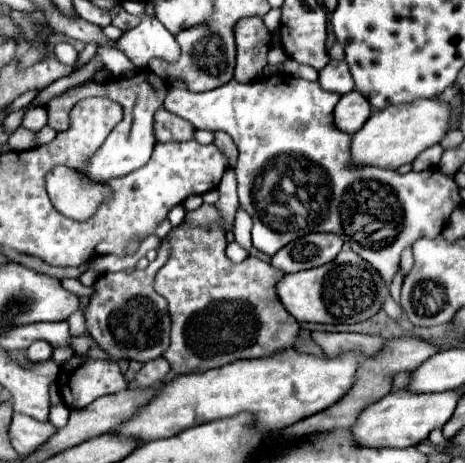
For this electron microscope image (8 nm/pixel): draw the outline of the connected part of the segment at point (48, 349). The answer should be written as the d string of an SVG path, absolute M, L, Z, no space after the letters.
M34 342L28 350L26 350L28 358L32 358L32 362L40 362L40 360L48 360L52 356L52 346L48 346L48 342Z

